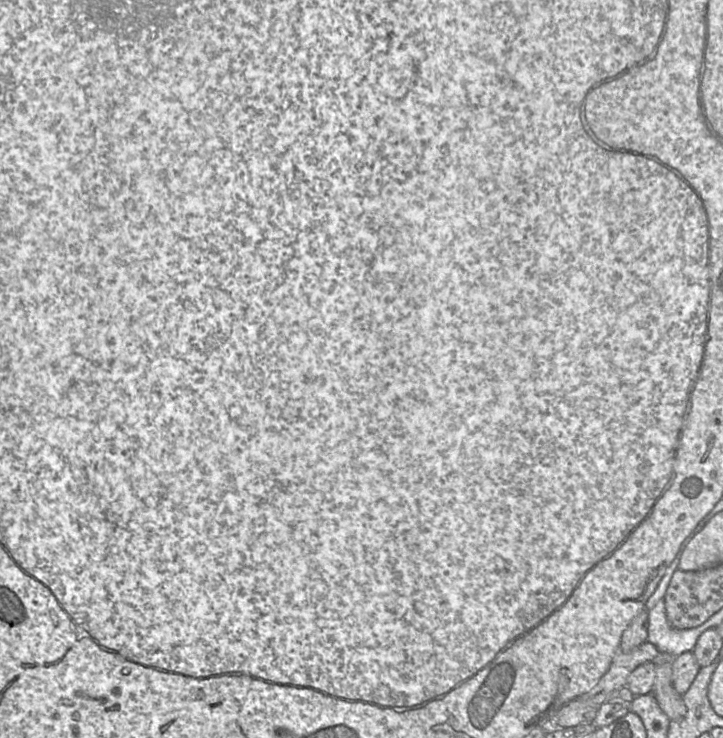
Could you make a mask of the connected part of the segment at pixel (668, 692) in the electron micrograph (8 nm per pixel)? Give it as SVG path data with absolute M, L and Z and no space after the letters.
M658 654L651 662L656 666L656 676L652 694L658 705L670 720L680 720L686 713L687 708L680 695L673 686L672 664L675 657L669 654Z

